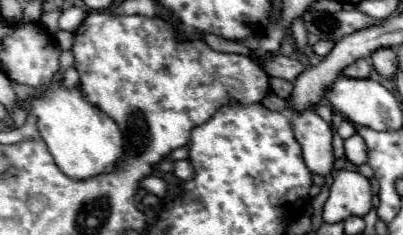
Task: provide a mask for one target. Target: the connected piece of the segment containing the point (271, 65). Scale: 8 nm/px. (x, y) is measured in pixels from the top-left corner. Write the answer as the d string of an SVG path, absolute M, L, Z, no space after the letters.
M273 54L265 60L259 60L259 64L263 66L263 70L269 76L277 76L277 78L285 78L285 80L295 80L303 72L301 62L297 62L293 58L287 58L283 54Z

